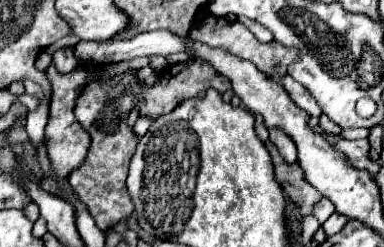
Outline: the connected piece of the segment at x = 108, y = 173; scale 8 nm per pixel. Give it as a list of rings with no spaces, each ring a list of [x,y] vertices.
[[[82,61],[82,69],[94,73],[94,77],[86,81],[82,93],[78,95],[74,105],[74,115],[76,121],[88,131],[92,141],[84,163],[68,175],[68,181],[72,189],[82,197],[82,203],[88,207],[98,229],[106,231],[114,227],[118,221],[130,217],[134,211],[134,205],[126,191],[126,177],[128,177],[128,163],[136,151],[138,137],[134,129],[128,125],[128,115],[134,109],[134,103],[138,101],[142,89],[136,71],[124,71],[118,75],[102,77],[102,73],[106,73],[106,65],[96,61]]]

